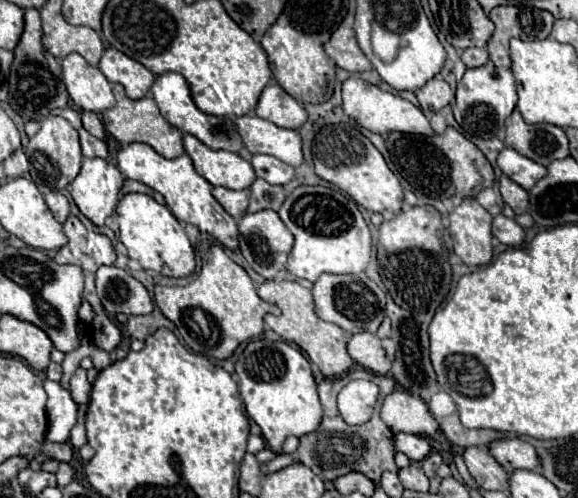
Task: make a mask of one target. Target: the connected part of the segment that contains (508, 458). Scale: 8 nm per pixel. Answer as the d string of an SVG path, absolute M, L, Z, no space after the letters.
M521 438L491 440L487 444L487 448L489 448L489 454L493 454L493 458L507 472L513 472L513 470L519 470L519 468L537 470L537 466L539 466L539 458L537 458L535 448Z

